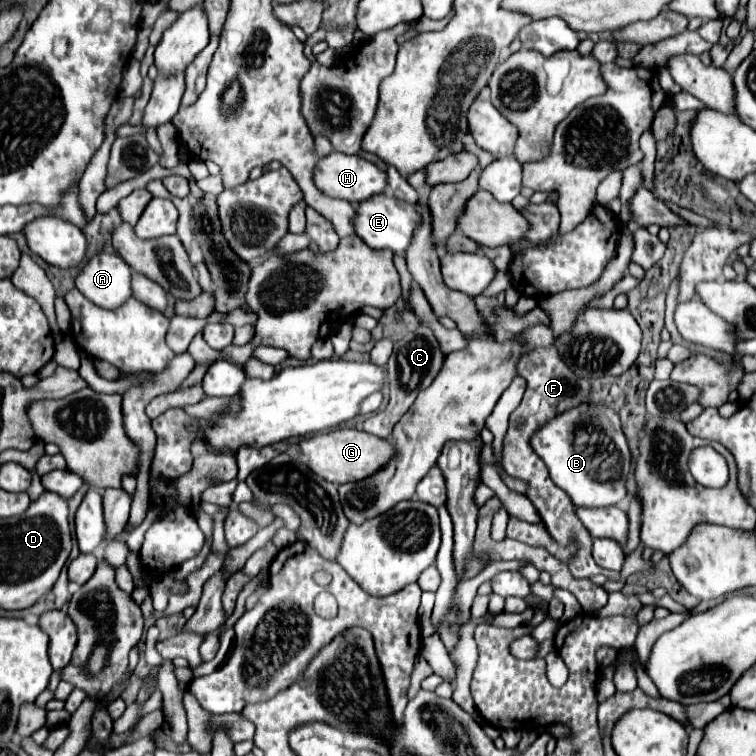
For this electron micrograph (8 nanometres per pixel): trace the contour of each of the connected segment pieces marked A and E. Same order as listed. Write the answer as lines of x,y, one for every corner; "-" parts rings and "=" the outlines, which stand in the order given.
98,253
76,275
76,289
104,309
116,309
132,295
132,269
120,255
=
380,193
376,197
370,197
368,201
360,201
354,217
352,217
352,225
354,225
354,233
372,249
392,249
394,253
404,253
408,249
408,243
412,239
412,233
416,229
416,225
420,223
420,215
416,213
416,209
402,201
396,199
388,193

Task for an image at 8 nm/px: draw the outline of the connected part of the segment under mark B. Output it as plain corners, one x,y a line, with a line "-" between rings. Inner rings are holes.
582,403
578,407
572,407
564,413
558,413
554,419
544,423
540,429
534,431
530,437
530,445
534,453
546,463
552,481
568,493
572,503
578,507
608,507
616,505
620,499
626,497
628,489
628,479
632,475
632,459
630,459
630,449
626,443
626,437
620,429
620,417
616,411
604,405
594,405
594,403

